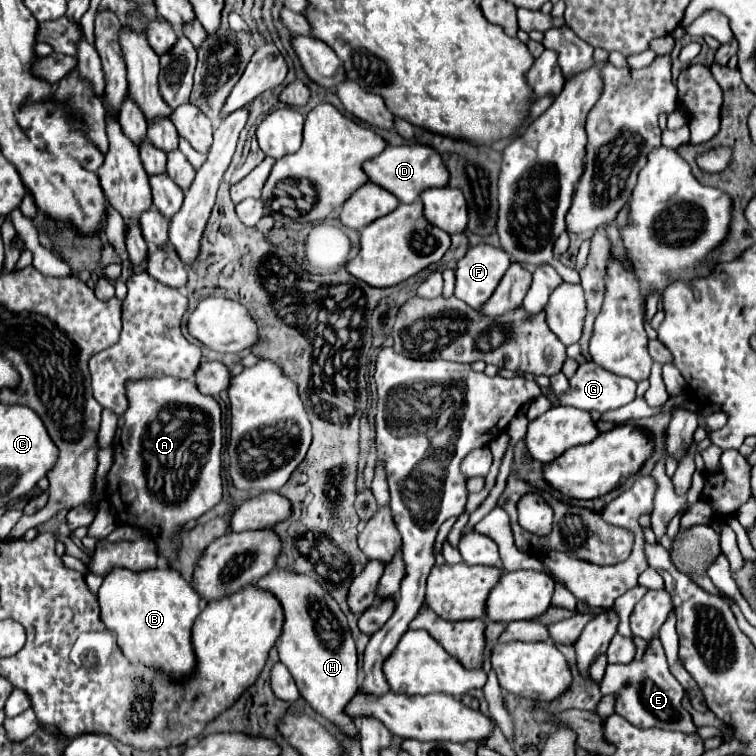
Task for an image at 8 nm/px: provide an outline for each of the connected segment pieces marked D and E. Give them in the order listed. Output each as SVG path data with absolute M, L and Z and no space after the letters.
M389 144L379 156L365 160L363 170L365 170L369 182L389 190L403 204L417 200L425 188L445 186L449 180L449 174L447 174L447 168L445 168L441 156L437 156L437 152L433 148L423 146L423 144L403 144L403 146Z
M609 664L599 684L601 694L617 694L615 712L637 728L669 728L671 732L697 732L691 714L683 708L683 688L667 664Z

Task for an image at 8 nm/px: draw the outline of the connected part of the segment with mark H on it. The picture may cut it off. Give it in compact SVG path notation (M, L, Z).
M275 570L263 576L257 586L271 590L285 610L279 660L289 668L301 696L319 716L331 720L345 738L357 738L359 728L355 720L349 720L349 716L345 716L349 700L353 700L353 694L359 692L357 652L351 630L347 626L347 618L341 612L339 604L309 576L299 576L283 570Z

